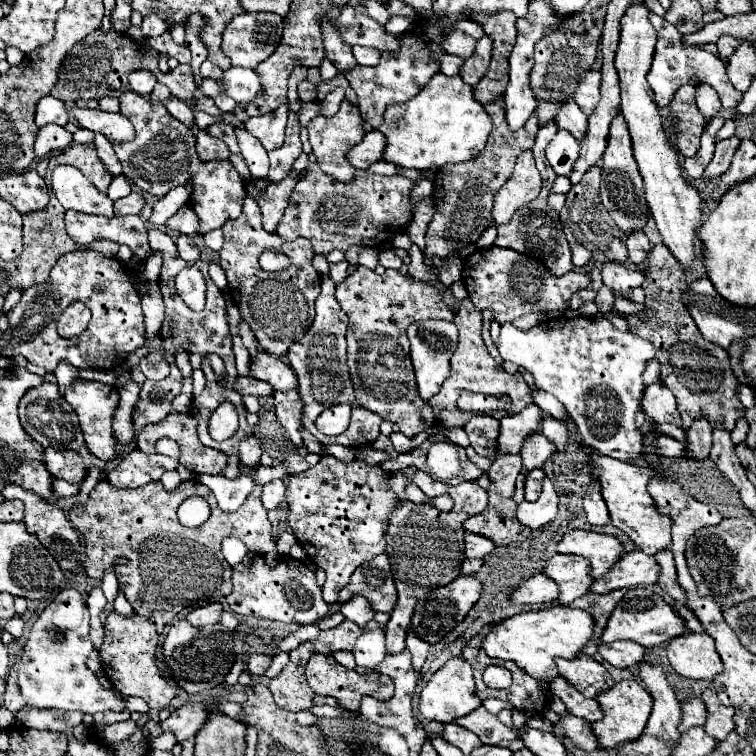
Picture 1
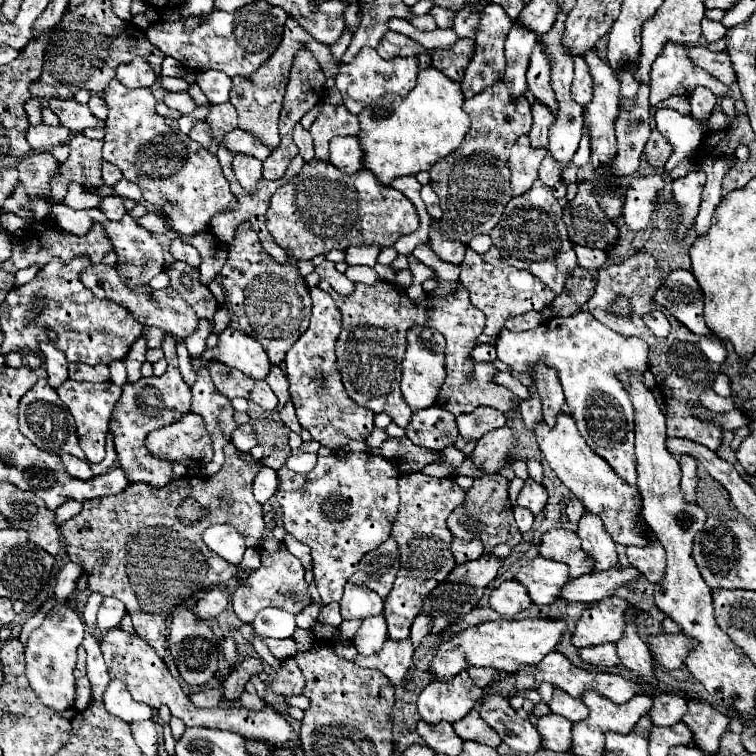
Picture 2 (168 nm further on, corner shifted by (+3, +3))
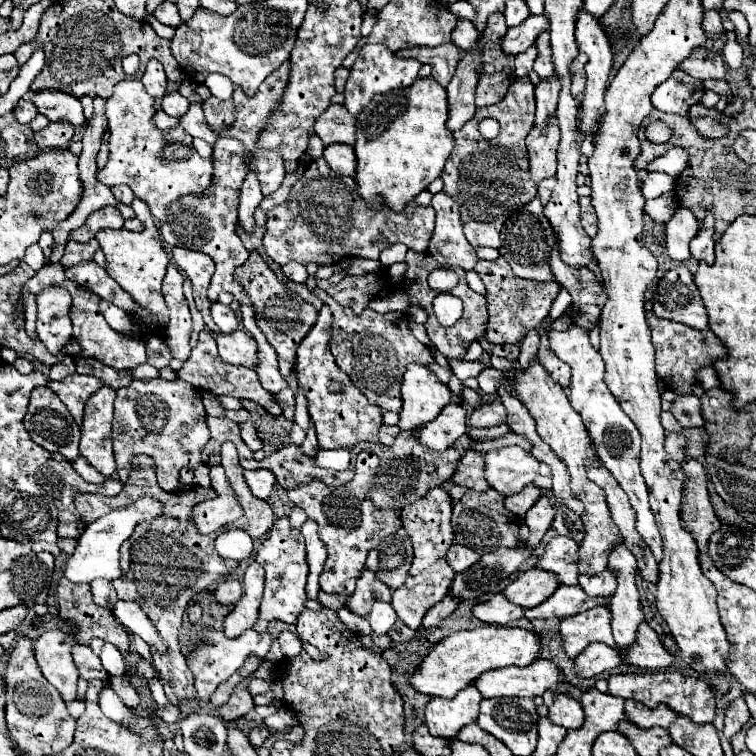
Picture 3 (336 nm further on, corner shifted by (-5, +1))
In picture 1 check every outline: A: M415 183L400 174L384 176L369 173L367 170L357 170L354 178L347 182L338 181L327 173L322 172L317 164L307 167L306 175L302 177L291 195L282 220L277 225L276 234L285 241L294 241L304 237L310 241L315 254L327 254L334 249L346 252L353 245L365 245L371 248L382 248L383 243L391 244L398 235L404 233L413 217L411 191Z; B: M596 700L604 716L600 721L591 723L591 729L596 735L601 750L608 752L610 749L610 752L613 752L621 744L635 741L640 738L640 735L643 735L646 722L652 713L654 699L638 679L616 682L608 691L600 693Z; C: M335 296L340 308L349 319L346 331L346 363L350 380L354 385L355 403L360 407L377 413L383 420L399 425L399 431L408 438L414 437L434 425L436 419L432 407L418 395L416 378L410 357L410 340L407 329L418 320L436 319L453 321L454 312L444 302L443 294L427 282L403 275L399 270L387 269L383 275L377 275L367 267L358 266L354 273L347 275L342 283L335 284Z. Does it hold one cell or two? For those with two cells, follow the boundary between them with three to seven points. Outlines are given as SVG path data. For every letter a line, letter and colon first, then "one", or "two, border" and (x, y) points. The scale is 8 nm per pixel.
A: one
B: one
C: one

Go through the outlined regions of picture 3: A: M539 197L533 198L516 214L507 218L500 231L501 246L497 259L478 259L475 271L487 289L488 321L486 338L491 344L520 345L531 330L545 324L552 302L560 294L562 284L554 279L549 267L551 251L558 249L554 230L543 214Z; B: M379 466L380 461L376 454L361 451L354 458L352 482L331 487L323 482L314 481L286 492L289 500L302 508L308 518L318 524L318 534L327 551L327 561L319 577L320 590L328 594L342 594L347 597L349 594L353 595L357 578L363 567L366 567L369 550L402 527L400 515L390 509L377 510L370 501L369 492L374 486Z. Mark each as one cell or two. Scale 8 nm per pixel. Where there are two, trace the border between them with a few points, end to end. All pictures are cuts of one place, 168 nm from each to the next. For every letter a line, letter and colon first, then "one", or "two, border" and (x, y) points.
A: two, border (499, 255), (516, 275), (530, 279), (554, 279)
B: one

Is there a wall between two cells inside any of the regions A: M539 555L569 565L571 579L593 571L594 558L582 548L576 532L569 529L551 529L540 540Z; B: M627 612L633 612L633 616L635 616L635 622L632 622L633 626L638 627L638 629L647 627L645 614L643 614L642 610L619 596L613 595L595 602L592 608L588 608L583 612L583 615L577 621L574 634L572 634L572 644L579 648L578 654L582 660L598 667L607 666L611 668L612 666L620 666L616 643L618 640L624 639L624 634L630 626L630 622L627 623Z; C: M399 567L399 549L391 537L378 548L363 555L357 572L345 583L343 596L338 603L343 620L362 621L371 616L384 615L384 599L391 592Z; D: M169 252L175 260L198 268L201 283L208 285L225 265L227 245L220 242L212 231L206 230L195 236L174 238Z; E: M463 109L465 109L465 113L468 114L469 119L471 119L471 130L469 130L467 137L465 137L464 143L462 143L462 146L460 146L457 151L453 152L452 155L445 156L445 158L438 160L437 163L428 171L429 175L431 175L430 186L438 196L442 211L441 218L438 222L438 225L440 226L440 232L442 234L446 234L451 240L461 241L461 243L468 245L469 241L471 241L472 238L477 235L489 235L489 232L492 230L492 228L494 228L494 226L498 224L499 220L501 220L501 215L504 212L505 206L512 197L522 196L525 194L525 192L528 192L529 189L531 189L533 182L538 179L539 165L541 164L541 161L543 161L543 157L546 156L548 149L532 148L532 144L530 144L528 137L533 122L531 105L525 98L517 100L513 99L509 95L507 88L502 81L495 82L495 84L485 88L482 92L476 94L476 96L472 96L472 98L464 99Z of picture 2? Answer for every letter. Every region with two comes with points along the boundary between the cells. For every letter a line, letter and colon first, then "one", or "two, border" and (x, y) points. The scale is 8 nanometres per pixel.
A: one
B: two, border (616, 642), (606, 641), (597, 645), (587, 645), (579, 649)
C: two, border (348, 583), (351, 582), (368, 587), (383, 599)
D: two, border (181, 238), (198, 251), (200, 257), (198, 267)
E: two, border (527, 135), (521, 135), (509, 149), (507, 165), (512, 196)

